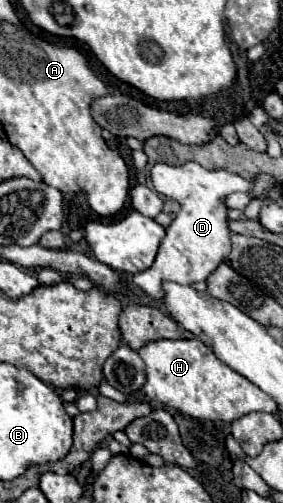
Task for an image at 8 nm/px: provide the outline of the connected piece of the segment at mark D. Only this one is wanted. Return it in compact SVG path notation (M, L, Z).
M163 162L155 164L151 168L151 184L159 194L165 194L181 204L181 212L169 224L165 238L161 240L153 266L133 276L133 282L149 298L161 300L165 280L193 286L195 282L207 280L207 276L225 260L231 250L225 196L233 192L249 192L251 184L227 170L205 170L197 162L185 162L181 166L169 166Z

